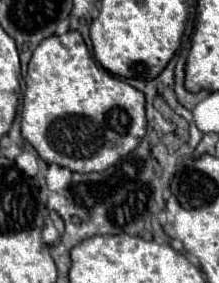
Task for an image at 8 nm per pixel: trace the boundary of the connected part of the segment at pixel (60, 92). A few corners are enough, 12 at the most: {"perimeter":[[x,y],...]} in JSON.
{"perimeter":[[79,31],[29,61],[21,133],[49,165],[105,171],[145,135],[145,95]]}

